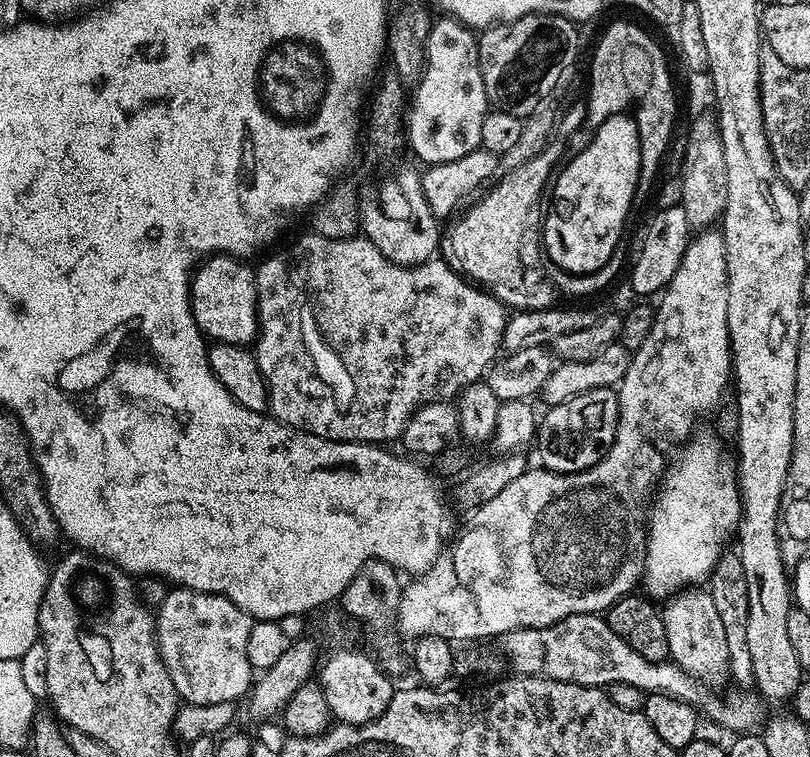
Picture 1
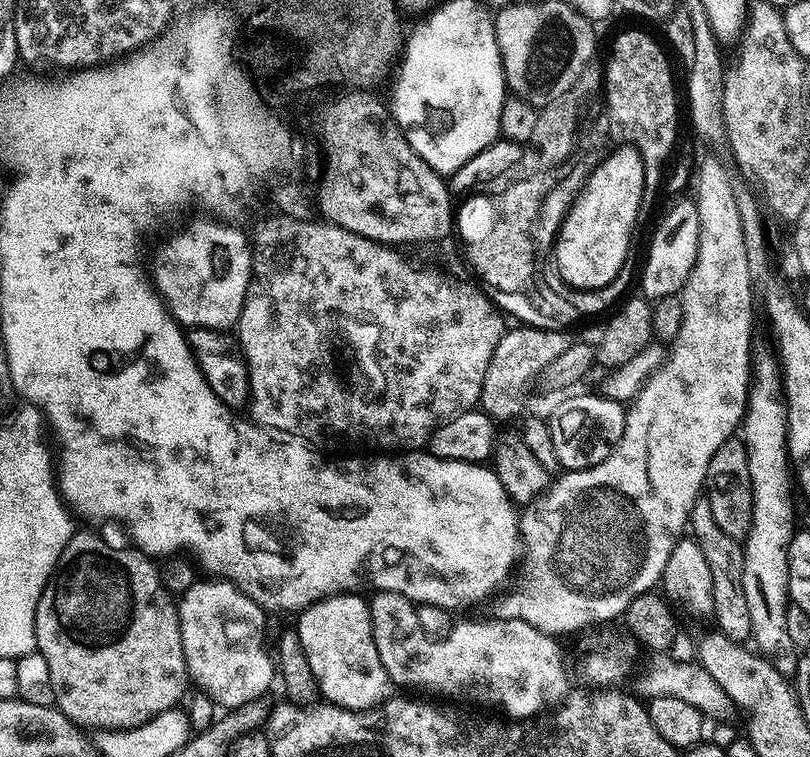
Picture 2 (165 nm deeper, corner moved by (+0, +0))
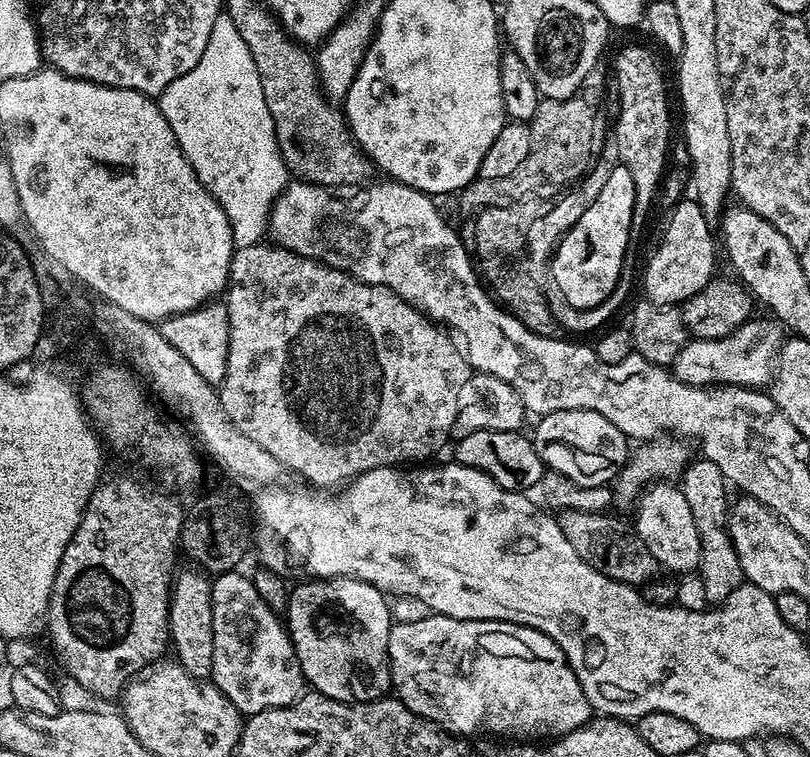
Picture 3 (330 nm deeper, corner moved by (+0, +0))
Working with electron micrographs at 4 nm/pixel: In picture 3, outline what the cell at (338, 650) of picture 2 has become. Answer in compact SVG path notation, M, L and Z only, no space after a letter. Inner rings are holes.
M337 576L335 580L312 578L307 583L297 584L300 585L291 589L288 598L286 627L292 637L300 668L304 671L305 681L321 696L340 700L344 704L364 704L367 700L381 699L387 693L384 691L392 688L392 673L388 666L388 635L393 622L385 593L379 592L373 584L346 580L344 576Z

